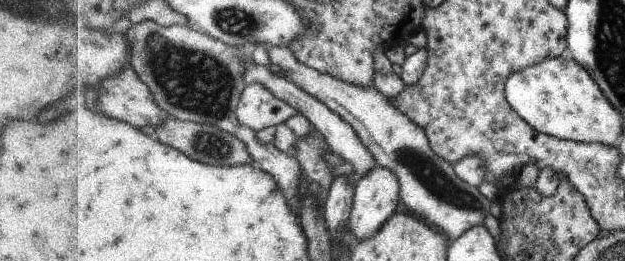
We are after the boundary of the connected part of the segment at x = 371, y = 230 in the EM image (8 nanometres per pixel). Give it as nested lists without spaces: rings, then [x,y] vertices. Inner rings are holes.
[[[376,165],[367,176],[359,177],[356,180],[353,204],[348,218],[351,234],[355,236],[357,242],[369,240],[379,230],[380,226],[396,212],[398,204],[399,182],[391,170]]]

